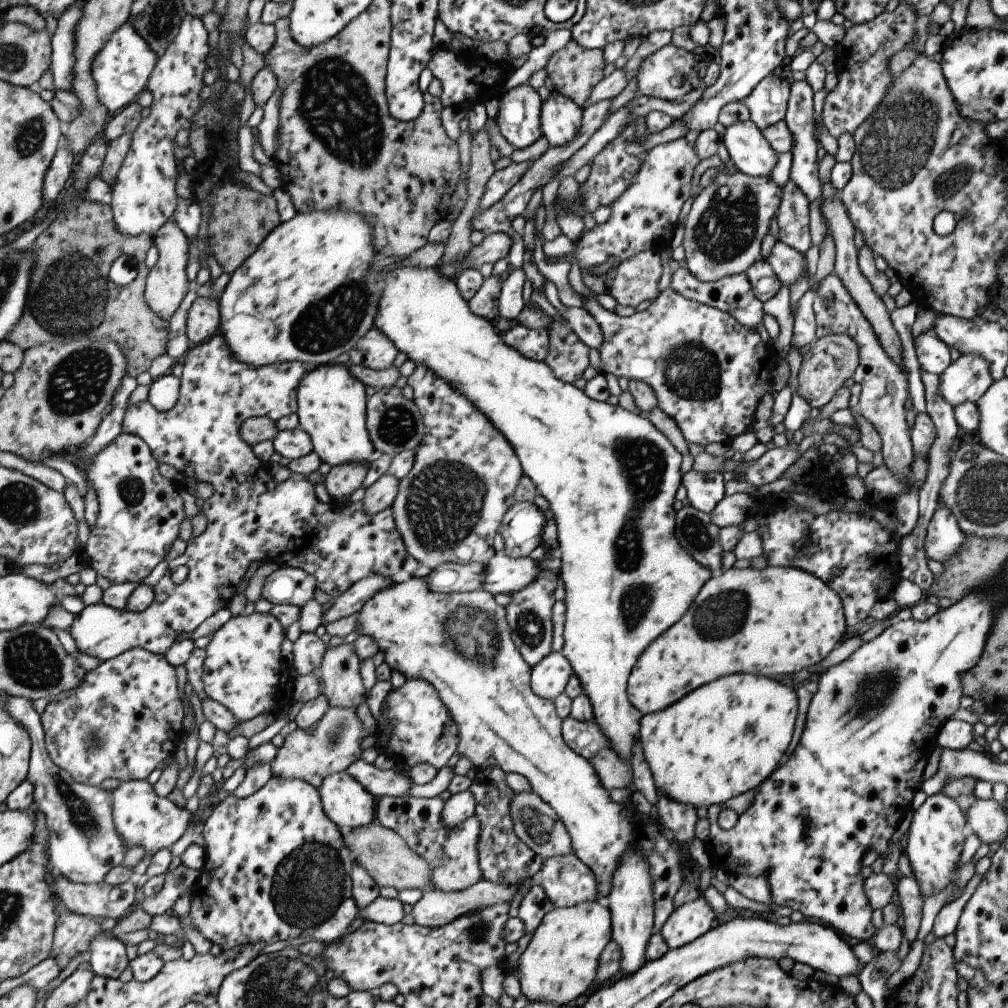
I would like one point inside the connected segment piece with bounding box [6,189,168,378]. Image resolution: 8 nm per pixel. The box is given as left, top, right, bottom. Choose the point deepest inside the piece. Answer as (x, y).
(71, 294)

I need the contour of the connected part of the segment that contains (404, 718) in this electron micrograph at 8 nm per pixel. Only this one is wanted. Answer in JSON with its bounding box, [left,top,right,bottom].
[378,679,458,770]

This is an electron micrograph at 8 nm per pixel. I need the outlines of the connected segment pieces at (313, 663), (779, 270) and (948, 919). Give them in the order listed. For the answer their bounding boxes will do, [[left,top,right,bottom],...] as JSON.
[[292,633,325,676],[765,240,806,286],[930,874,982,941]]

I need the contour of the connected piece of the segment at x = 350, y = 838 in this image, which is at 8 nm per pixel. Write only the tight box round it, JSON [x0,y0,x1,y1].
[342,820,432,892]

